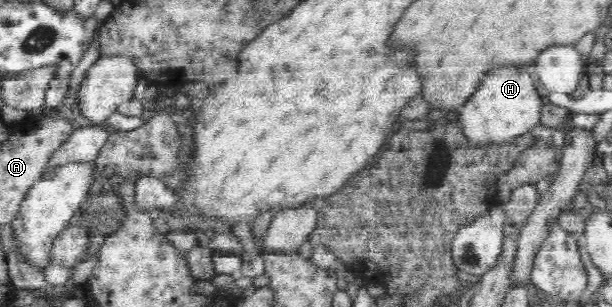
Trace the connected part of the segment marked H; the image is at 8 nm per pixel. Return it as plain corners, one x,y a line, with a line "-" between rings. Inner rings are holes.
501,68
484,77
478,89
453,116
461,125
465,139
479,148
501,146
527,134
541,121
542,102
535,88
535,78
525,69

